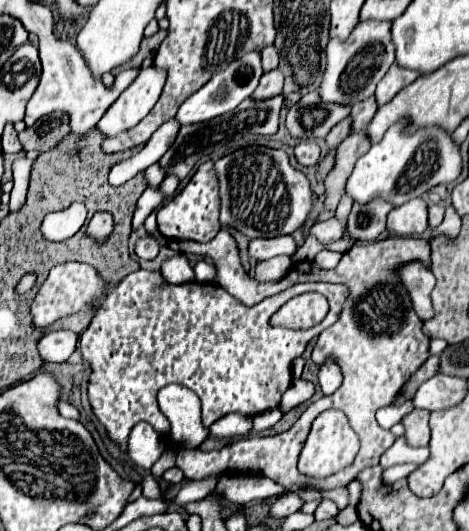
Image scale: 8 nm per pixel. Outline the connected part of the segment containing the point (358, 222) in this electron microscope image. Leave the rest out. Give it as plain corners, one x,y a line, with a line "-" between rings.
373,200
367,204
353,204
349,214
349,234
359,242
377,240
379,234
385,230
387,214
393,206
385,200

